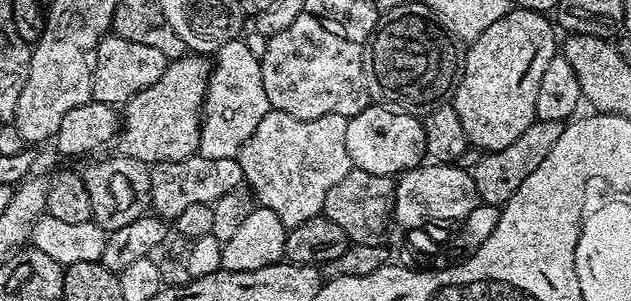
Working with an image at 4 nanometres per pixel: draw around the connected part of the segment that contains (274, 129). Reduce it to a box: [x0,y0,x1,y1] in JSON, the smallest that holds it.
[238,110,353,229]

